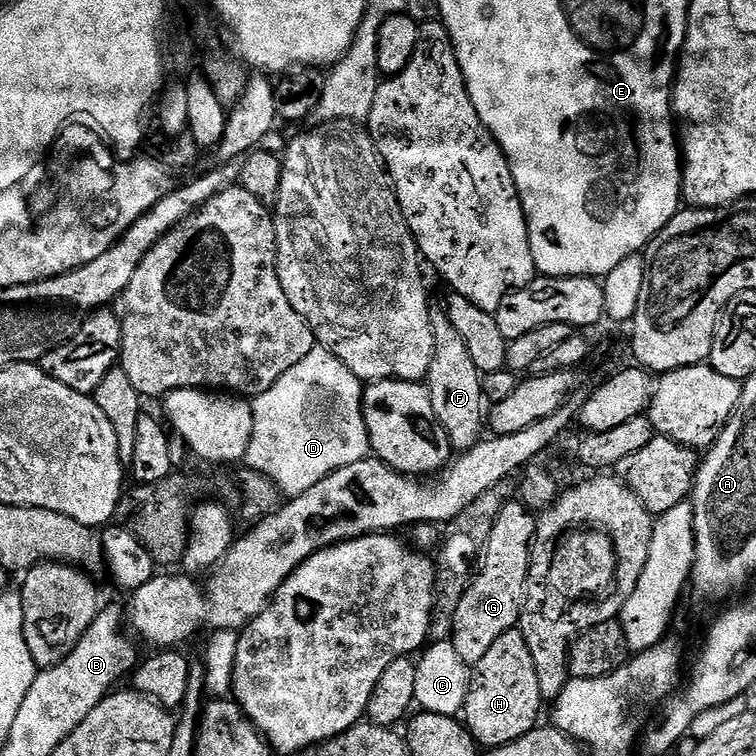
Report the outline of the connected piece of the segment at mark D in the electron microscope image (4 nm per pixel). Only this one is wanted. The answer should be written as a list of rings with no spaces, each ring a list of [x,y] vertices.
[[[323,346],[312,348],[310,354],[306,354],[306,358],[302,358],[302,362],[298,362],[298,366],[286,370],[286,374],[282,374],[282,378],[278,378],[278,382],[274,382],[274,386],[270,386],[270,390],[266,390],[261,396],[255,397],[251,401],[251,406],[254,414],[254,430],[250,434],[250,446],[246,450],[244,460],[247,467],[254,469],[255,472],[262,473],[266,478],[270,478],[276,483],[276,487],[285,497],[291,498],[310,490],[310,486],[318,486],[318,482],[322,482],[322,478],[326,478],[334,470],[342,470],[342,466],[354,466],[354,462],[369,459],[370,445],[366,422],[364,421],[364,388],[362,387],[362,381],[329,348]]]

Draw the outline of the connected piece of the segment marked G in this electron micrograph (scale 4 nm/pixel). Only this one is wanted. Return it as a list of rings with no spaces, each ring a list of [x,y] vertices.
[[[509,502],[502,514],[498,514],[494,530],[490,530],[490,542],[482,563],[453,616],[450,641],[458,657],[468,666],[482,662],[486,650],[490,650],[502,634],[519,625],[520,613],[524,610],[524,591],[528,588],[528,565],[532,563],[530,545],[536,538],[536,522],[537,517],[527,504]]]

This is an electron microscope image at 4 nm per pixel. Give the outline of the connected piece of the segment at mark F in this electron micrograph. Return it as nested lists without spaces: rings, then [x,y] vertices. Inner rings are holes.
[[[433,311],[432,329],[434,358],[430,362],[430,370],[426,377],[430,402],[434,402],[434,414],[442,430],[446,430],[453,449],[457,453],[468,452],[486,432],[486,401],[482,373],[470,359],[470,350],[466,350],[466,342],[462,342],[458,330],[450,326],[447,311]]]

